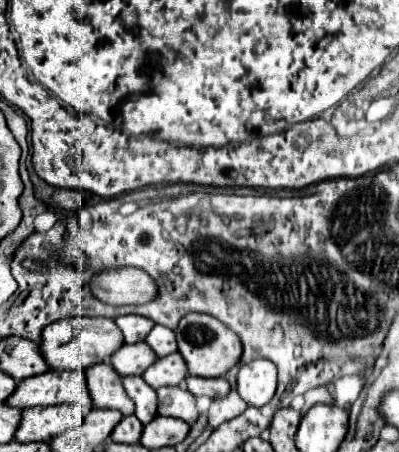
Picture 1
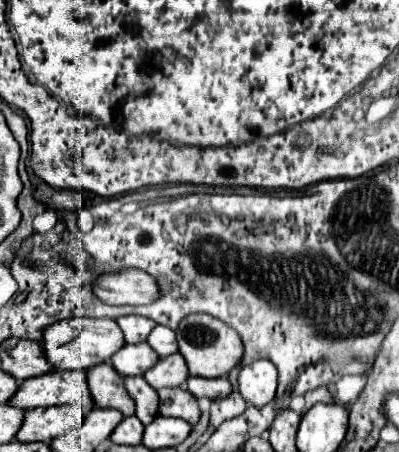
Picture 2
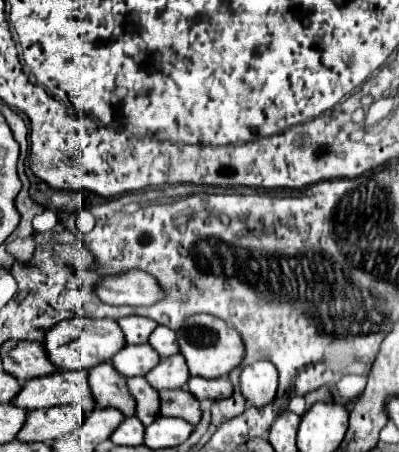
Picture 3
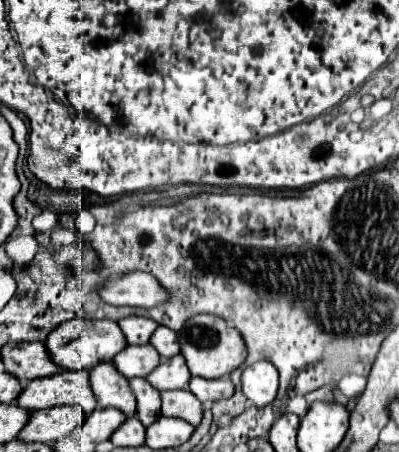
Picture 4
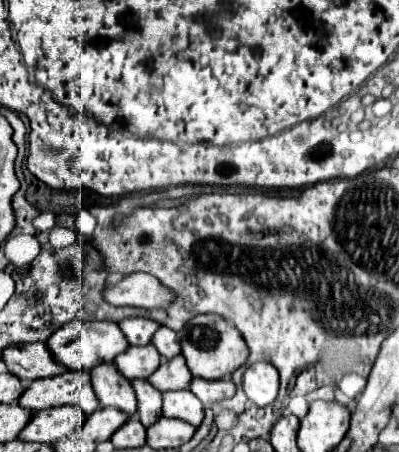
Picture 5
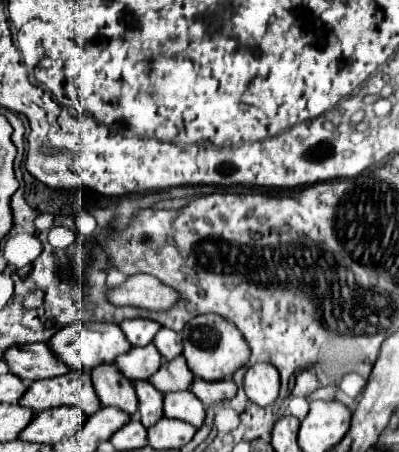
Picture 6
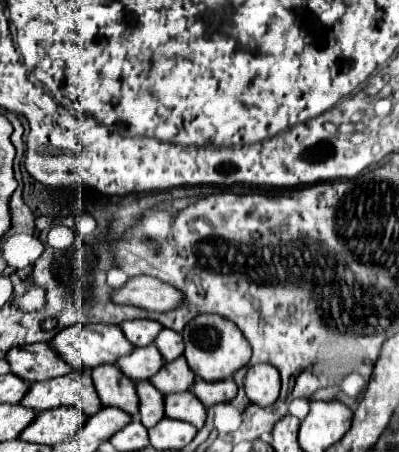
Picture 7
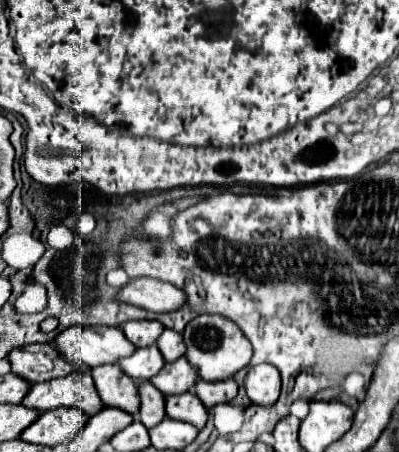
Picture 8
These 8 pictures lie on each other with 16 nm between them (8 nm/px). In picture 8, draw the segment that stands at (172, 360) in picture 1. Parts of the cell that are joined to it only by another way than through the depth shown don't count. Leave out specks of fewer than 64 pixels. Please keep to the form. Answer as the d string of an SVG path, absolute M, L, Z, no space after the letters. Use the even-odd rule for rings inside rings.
M178 358L172 364L164 364L164 368L150 380L162 394L178 394L178 392L188 392L196 386L198 372L188 364L186 358Z

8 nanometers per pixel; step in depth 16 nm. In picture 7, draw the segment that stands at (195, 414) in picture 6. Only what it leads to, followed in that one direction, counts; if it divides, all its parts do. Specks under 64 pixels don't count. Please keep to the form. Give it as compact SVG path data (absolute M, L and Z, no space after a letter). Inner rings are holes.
M178 392L172 396L164 396L166 416L182 422L190 422L198 430L206 422L206 406L192 392Z

